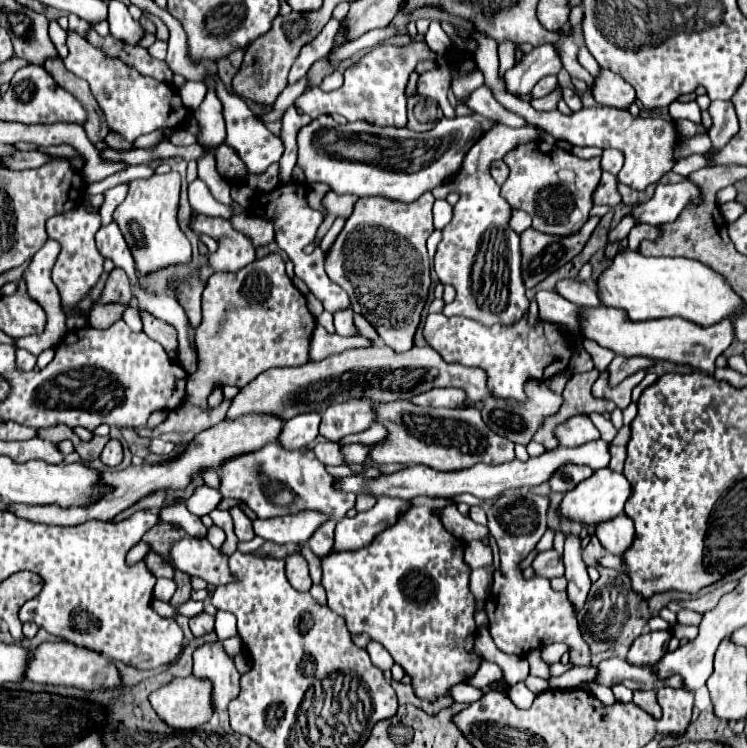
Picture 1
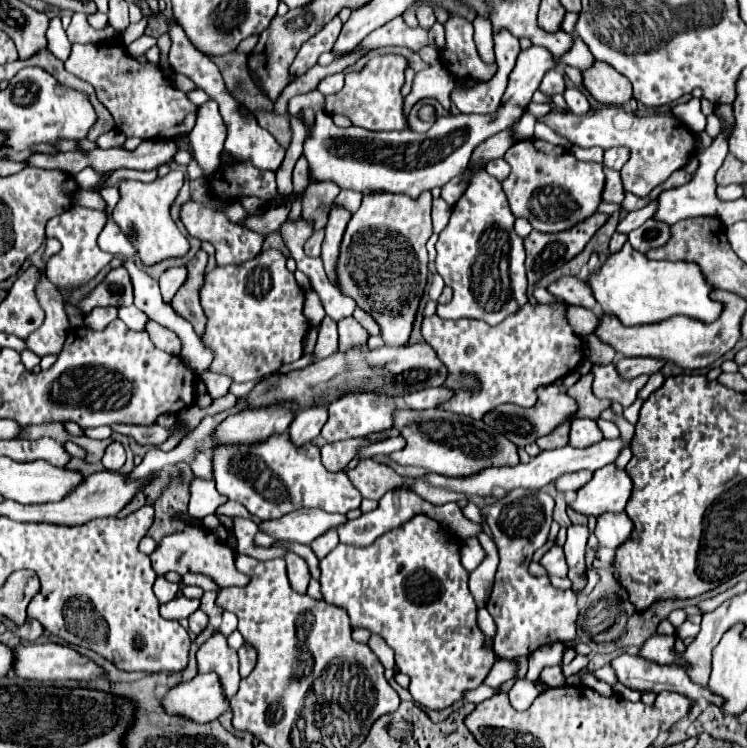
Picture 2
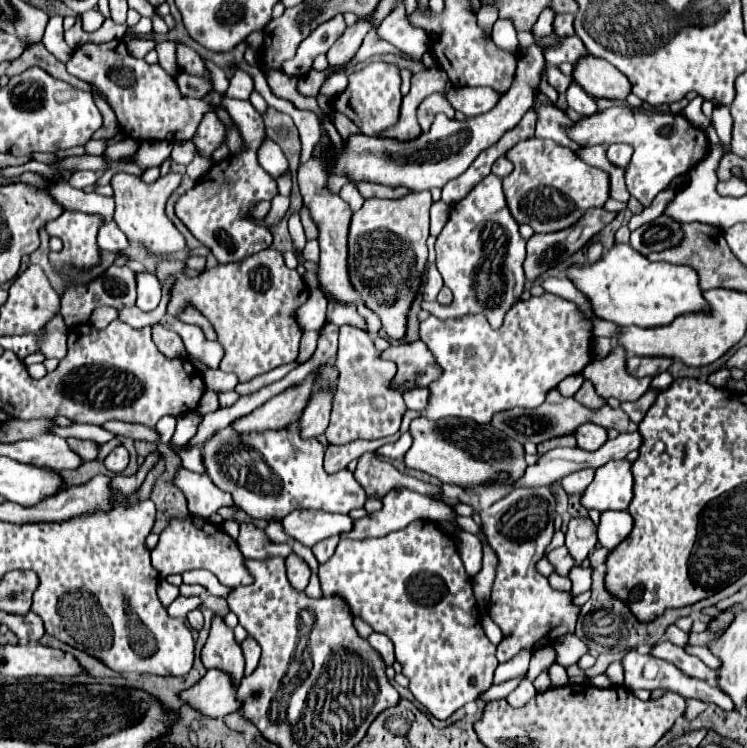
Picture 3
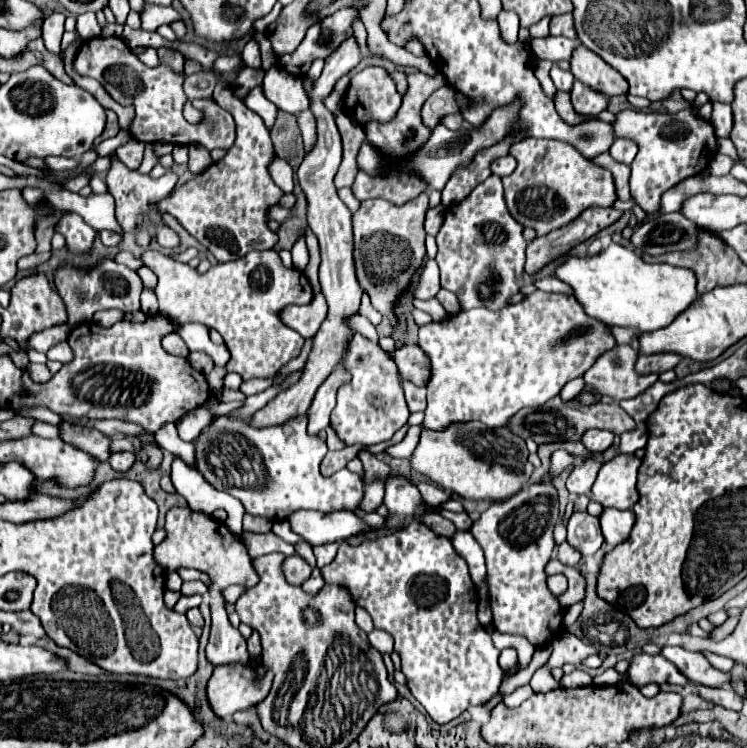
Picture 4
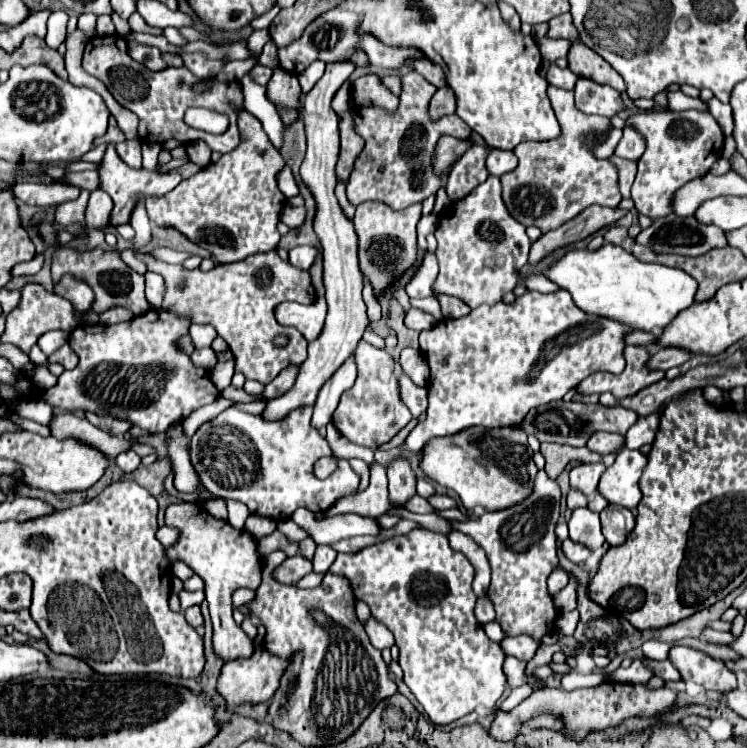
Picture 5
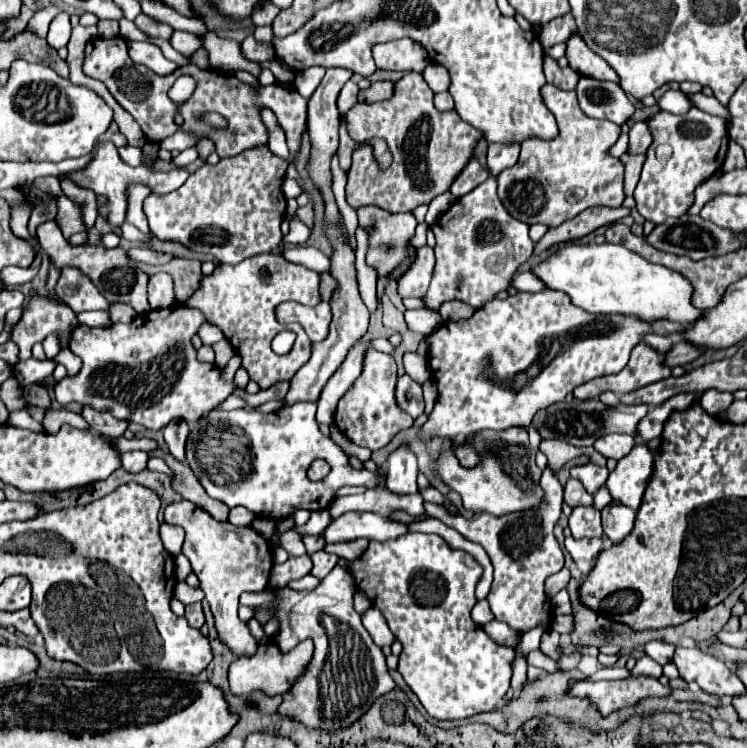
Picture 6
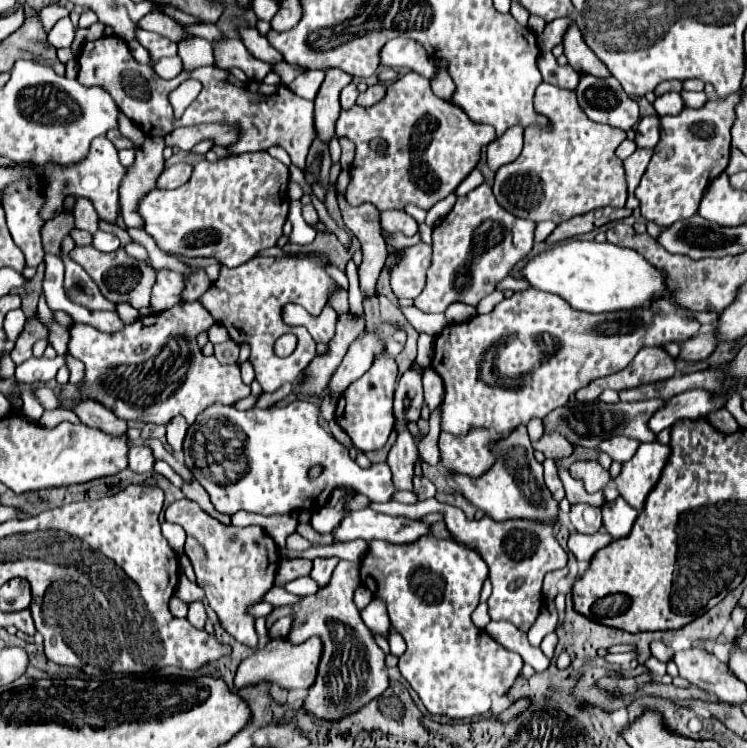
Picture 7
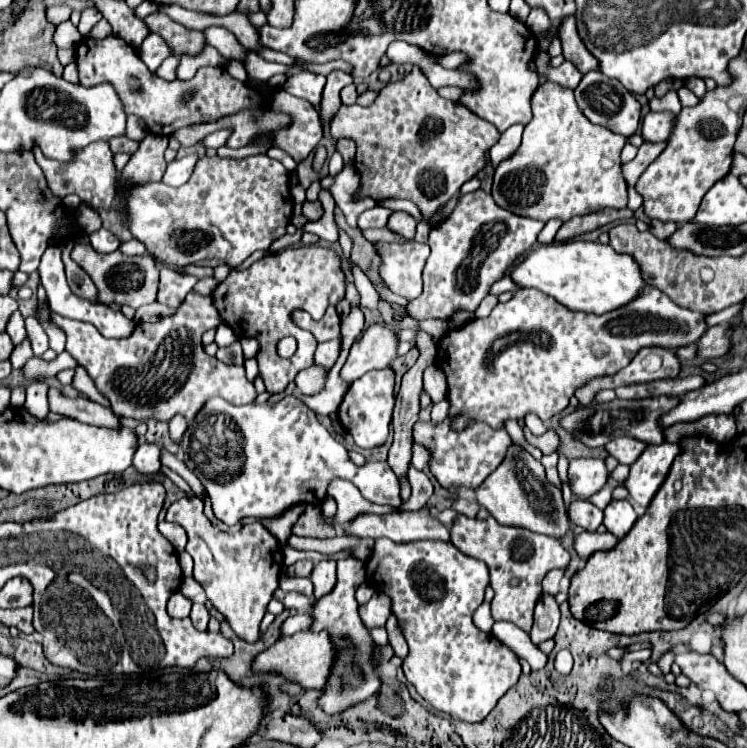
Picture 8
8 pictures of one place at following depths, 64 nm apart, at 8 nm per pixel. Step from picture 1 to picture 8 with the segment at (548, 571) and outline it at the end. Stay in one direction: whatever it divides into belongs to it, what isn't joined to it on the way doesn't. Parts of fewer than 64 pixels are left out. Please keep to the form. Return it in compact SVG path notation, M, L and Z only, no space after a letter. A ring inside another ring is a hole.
M580 532L574 538L574 550L578 552L578 556L582 560L586 560L598 550L614 548L616 542L618 542L618 538L610 532L604 532L604 534L600 534L600 532Z

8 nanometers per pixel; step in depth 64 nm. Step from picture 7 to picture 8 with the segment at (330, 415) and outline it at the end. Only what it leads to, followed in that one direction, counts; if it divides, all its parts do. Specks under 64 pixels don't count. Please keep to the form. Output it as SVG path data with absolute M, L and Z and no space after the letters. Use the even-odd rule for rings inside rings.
M370 326L350 348L350 354L340 370L344 382L354 382L368 370L390 366L396 354L396 334L384 326Z

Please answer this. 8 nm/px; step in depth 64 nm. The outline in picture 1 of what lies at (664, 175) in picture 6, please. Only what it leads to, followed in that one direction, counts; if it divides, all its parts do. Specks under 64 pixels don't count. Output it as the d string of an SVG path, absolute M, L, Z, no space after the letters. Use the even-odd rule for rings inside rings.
M474 32L474 38L478 40L478 48L474 53L477 67L483 72L486 86L492 90L494 98L506 110L526 118L536 128L544 128L556 140L568 140L574 146L598 146L602 150L604 148L622 150L624 165L618 173L618 180L630 188L644 190L648 184L658 182L662 178L662 174L674 166L672 146L678 142L678 134L670 122L666 122L662 118L632 118L632 114L628 110L618 110L618 108L608 108L608 106L582 108L580 112L574 112L572 116L564 116L558 110L550 110L550 112L534 110L526 98L518 98L508 92L506 82L498 72L498 44L476 32Z

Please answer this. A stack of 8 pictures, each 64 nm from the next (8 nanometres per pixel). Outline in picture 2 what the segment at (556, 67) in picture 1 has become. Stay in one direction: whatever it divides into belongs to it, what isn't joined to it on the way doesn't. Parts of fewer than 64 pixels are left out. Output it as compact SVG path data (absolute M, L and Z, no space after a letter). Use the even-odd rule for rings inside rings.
M532 46L522 50L514 70L508 76L508 88L504 92L504 102L496 114L450 114L440 116L436 124L426 132L418 134L412 130L390 130L374 132L360 126L338 128L332 116L318 112L316 122L304 140L302 156L308 160L310 176L318 182L330 180L342 190L354 190L362 194L370 192L390 192L418 198L422 192L436 186L448 184L452 178L462 176L468 168L468 158L472 150L484 142L484 138L506 130L522 116L522 110L530 104L532 94L538 90L546 72L556 68L552 52L544 46Z

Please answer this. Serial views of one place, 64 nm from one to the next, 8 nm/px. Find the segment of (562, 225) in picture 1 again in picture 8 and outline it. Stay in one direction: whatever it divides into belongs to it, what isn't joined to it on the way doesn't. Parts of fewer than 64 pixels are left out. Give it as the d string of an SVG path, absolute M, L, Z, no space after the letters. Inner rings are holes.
M544 82L532 96L532 112L534 118L524 128L522 144L516 154L496 168L492 198L504 210L510 210L518 216L534 218L534 220L552 220L558 218L562 222L572 216L590 214L594 210L610 208L626 208L626 180L622 176L620 150L626 144L626 136L616 134L604 126L592 124L578 108L574 100L574 92L562 88L552 82Z

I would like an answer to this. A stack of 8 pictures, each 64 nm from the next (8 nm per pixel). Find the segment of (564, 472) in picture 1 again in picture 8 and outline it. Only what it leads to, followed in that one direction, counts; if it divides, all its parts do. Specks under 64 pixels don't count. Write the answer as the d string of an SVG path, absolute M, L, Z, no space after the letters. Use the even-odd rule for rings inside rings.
M578 458L570 460L570 488L574 494L582 498L590 498L598 490L602 490L608 482L608 472L604 460L600 458Z

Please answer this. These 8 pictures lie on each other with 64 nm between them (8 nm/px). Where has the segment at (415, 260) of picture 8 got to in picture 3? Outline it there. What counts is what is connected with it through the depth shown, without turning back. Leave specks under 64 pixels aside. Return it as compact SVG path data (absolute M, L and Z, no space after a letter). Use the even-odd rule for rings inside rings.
M430 266L428 268L428 272L426 272L426 282L424 282L424 290L422 290L422 294L424 294L424 300L428 300L428 302L434 302L436 300L436 296L438 296L438 292L442 290L442 278L440 278L440 272L436 270L436 266Z

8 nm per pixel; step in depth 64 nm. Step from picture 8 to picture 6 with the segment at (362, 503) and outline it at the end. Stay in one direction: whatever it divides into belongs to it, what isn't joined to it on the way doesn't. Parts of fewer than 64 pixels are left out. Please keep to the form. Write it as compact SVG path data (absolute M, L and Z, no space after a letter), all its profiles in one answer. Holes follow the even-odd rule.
M548 468L542 472L540 488L546 494L546 498L536 508L504 516L492 516L482 512L478 518L472 520L466 520L462 516L452 516L444 506L424 502L428 516L442 520L446 526L458 530L464 538L480 544L486 550L494 566L494 582L488 594L490 608L498 622L506 622L512 630L520 634L536 626L546 626L546 628L550 626L552 604L548 602L548 596L544 592L544 582L550 574L558 572L564 566L562 550L554 538L554 526L560 518L564 488ZM328 510L312 512L312 516L310 516L308 524L306 524L306 530L308 530L308 534L318 534L320 530L324 530L324 526L326 526L330 520L332 520L332 518L330 518Z

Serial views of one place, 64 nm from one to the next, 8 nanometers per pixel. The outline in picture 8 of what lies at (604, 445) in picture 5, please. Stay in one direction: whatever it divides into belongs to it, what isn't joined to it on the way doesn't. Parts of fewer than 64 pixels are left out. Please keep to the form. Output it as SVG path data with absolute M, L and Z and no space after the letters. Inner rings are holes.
M614 438L612 442L608 442L604 448L608 450L610 456L614 456L620 464L626 464L630 466L638 456L640 452L644 450L644 442L636 440L636 438Z

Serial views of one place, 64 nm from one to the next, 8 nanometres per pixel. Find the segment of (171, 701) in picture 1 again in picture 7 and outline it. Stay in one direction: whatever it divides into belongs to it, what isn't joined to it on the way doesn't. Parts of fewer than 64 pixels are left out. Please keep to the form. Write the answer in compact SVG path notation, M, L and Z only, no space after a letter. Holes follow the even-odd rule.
M308 638L302 644L290 644L286 640L270 640L264 648L258 648L252 656L244 658L234 674L234 688L246 688L256 684L278 684L282 690L306 690L316 678L316 662L320 660L320 638Z

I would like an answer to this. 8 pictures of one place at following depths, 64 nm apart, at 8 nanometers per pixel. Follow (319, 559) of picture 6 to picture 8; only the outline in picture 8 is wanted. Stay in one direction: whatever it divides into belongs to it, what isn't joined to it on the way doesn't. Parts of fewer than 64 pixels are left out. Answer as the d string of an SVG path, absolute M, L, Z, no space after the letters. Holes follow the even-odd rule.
M322 560L314 566L310 580L314 584L314 596L320 598L332 590L332 584L336 584L336 562L334 560Z

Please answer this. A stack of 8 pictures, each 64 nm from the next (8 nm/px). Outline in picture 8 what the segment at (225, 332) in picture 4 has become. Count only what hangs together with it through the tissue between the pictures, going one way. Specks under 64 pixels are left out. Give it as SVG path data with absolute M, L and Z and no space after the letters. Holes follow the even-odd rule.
M322 246L286 248L278 254L252 262L244 270L232 268L226 280L222 280L212 292L212 304L222 322L236 330L236 334L242 338L256 338L260 342L256 362L260 368L260 378L270 394L282 392L290 382L294 382L300 370L314 364L314 350L318 342L308 330L298 328L290 320L290 312L301 309L319 320L328 306L338 304L342 298L344 274L340 270L340 258L334 250ZM284 336L294 336L298 340L298 350L292 358L280 358L276 354L276 342Z

